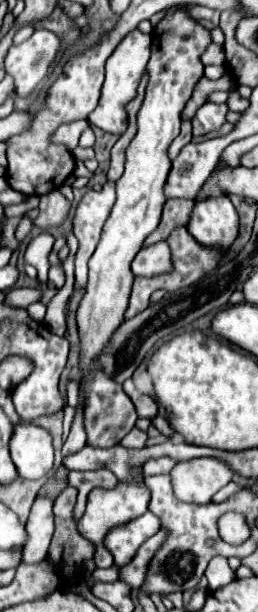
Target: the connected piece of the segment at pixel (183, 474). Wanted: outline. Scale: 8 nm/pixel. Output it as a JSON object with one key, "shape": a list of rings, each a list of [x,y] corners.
{"shape":[[[200,457],[176,463],[170,475],[174,493],[180,501],[210,503],[210,499],[232,481],[234,469],[226,461]]]}

